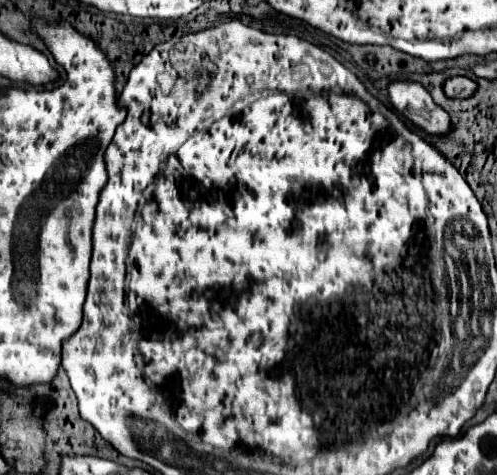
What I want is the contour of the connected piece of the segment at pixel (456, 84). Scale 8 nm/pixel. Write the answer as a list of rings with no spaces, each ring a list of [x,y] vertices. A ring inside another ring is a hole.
[[[451,77],[443,83],[443,91],[447,97],[469,97],[475,91],[475,83],[467,77]]]

